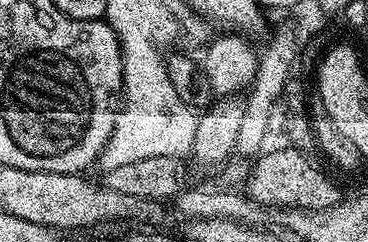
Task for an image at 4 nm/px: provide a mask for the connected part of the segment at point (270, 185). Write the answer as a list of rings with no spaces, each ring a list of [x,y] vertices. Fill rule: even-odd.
[[[290,145],[269,149],[252,160],[253,172],[244,180],[244,194],[259,207],[284,209],[294,207],[304,211],[322,211],[341,202],[343,192],[308,159]]]

